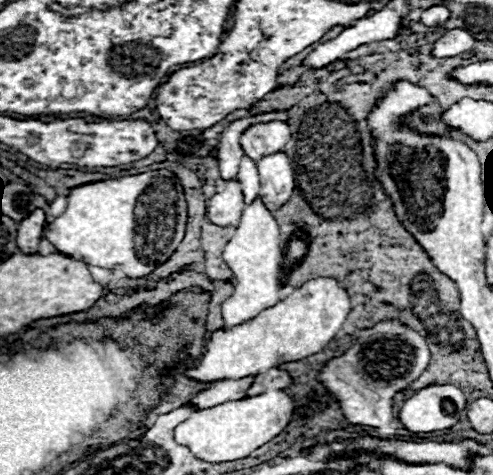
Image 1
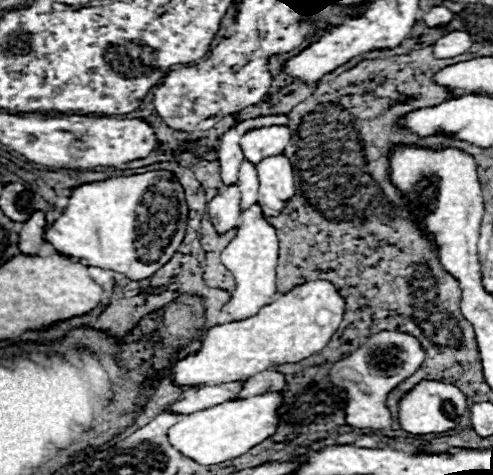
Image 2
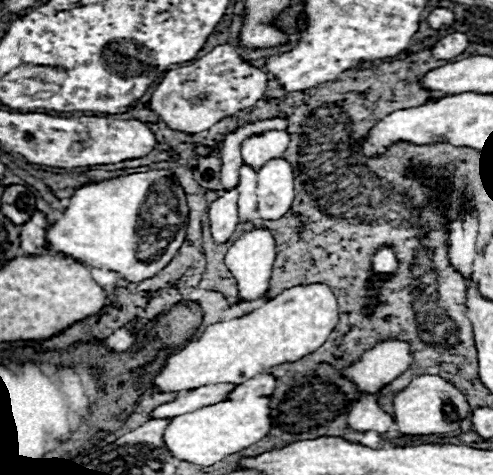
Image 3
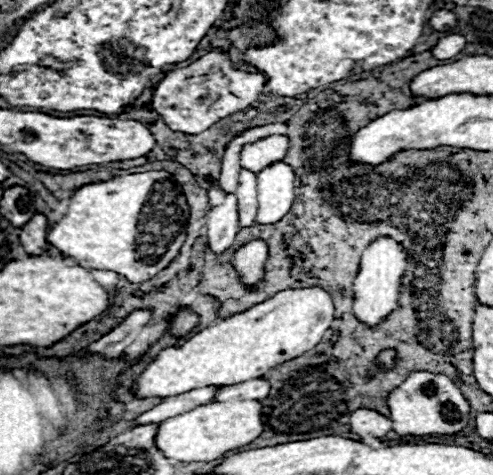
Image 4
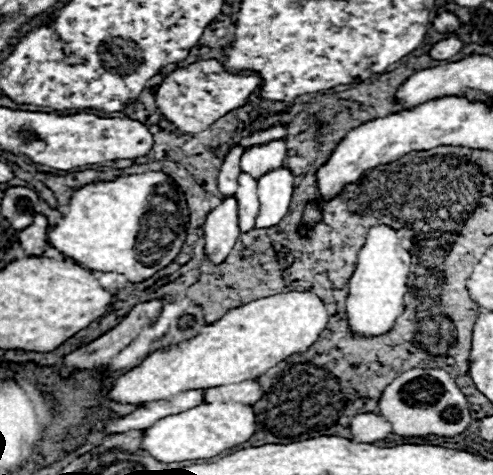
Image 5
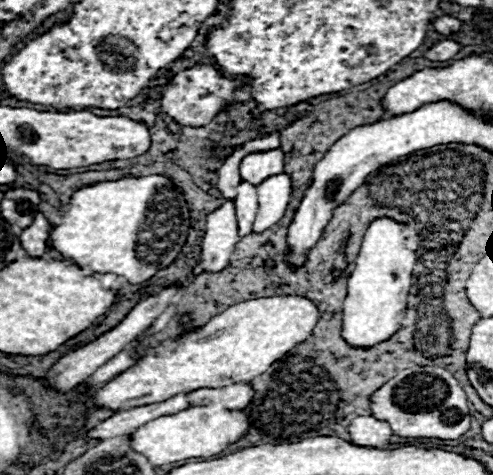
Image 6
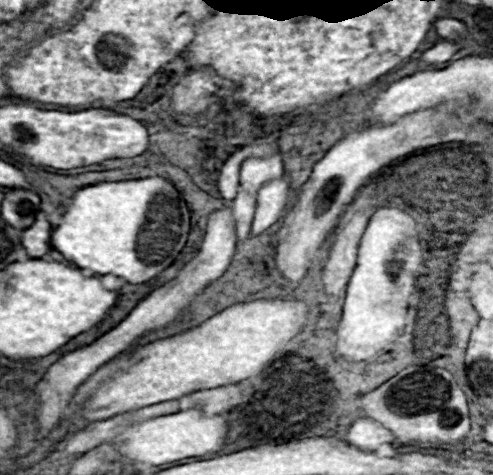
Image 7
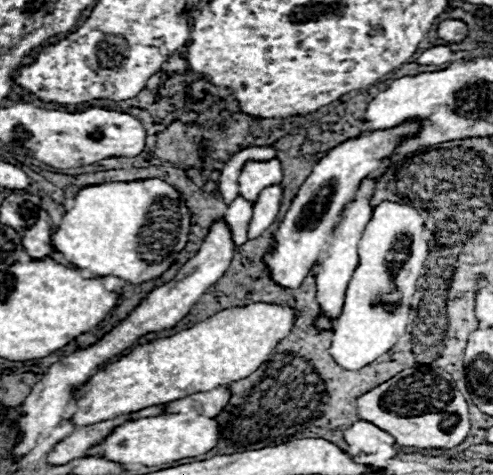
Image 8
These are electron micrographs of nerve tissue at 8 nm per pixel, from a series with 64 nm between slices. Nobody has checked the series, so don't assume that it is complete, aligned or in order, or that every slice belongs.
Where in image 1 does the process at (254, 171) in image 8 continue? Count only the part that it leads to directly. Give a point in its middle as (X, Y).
(269, 138)

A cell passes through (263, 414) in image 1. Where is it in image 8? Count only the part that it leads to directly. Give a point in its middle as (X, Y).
(151, 441)

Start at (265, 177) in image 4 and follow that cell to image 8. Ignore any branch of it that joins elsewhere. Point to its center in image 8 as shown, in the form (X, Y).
(266, 209)

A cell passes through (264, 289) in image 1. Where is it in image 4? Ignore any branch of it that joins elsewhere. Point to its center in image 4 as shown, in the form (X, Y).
(249, 262)

